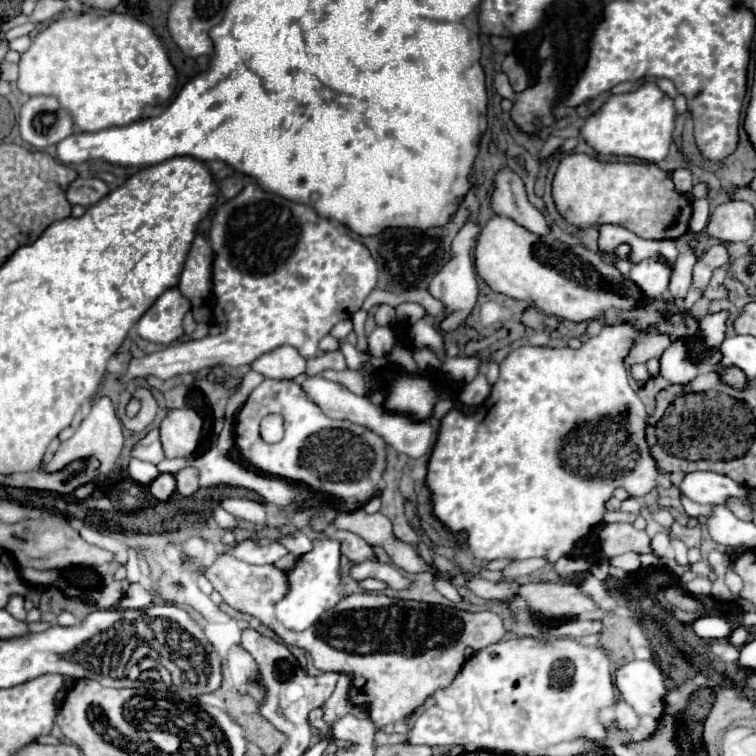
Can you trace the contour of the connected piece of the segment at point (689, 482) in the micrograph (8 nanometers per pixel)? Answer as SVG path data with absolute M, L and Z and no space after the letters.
M692 471L688 475L684 475L684 479L680 481L680 491L682 495L686 495L688 499L696 501L696 503L712 503L712 505L720 505L726 501L726 497L738 497L742 501L746 495L746 487L734 483L732 479L728 479L726 475L714 473L714 471Z

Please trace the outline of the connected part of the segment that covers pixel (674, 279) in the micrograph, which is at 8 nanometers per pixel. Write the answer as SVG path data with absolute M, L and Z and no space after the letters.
M688 231L686 235L682 235L680 239L674 241L680 255L678 255L678 261L676 261L676 269L674 269L672 277L670 277L668 291L672 295L670 299L676 299L676 301L686 297L686 293L690 289L690 283L692 283L692 267L696 263L696 257L694 257L694 251L690 251L690 247L688 247L690 237L694 237L694 233Z

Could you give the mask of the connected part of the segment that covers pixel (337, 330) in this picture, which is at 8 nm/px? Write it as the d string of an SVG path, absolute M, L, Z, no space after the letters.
M344 319L344 321L336 323L336 327L332 327L330 335L332 335L334 339L338 339L338 341L344 341L350 331L352 331L352 321L350 321L350 319Z

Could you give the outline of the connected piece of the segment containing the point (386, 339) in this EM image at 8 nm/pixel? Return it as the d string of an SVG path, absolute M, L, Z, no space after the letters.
M376 327L368 335L368 351L374 357L386 357L392 351L394 343L396 343L396 337L394 337L392 329L388 329L388 327Z

